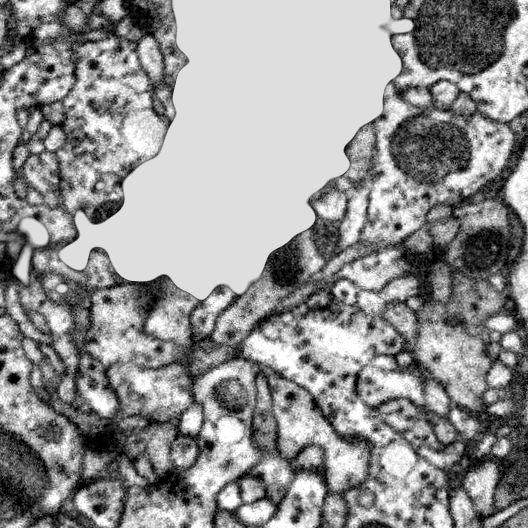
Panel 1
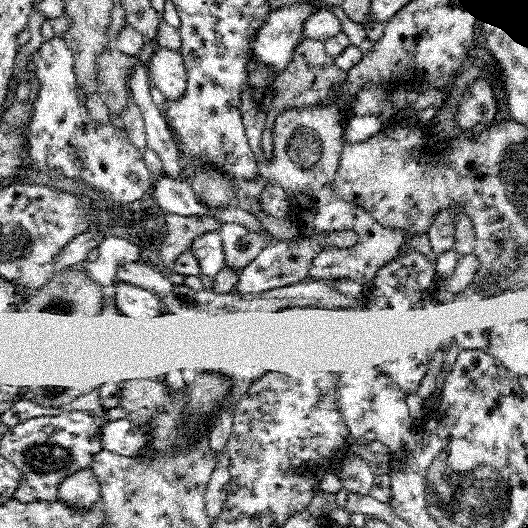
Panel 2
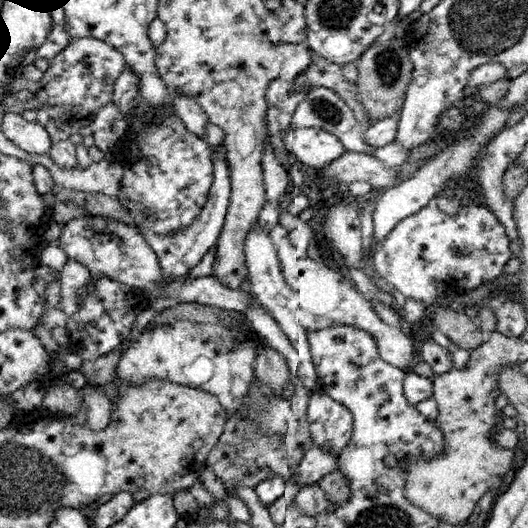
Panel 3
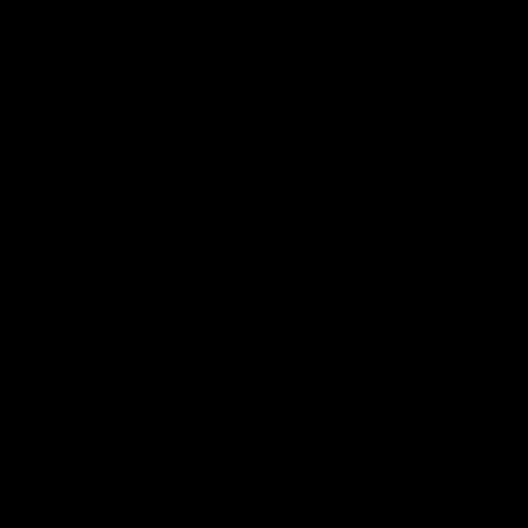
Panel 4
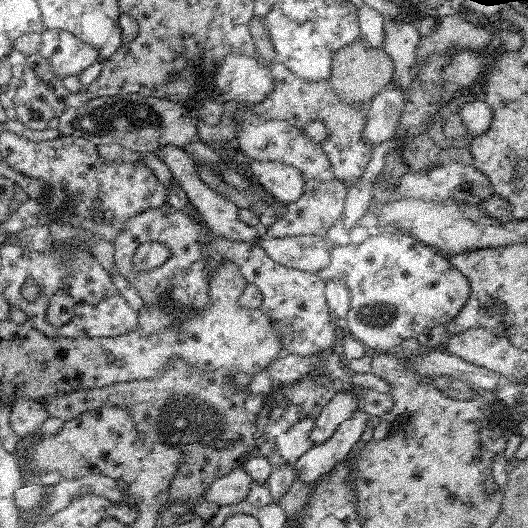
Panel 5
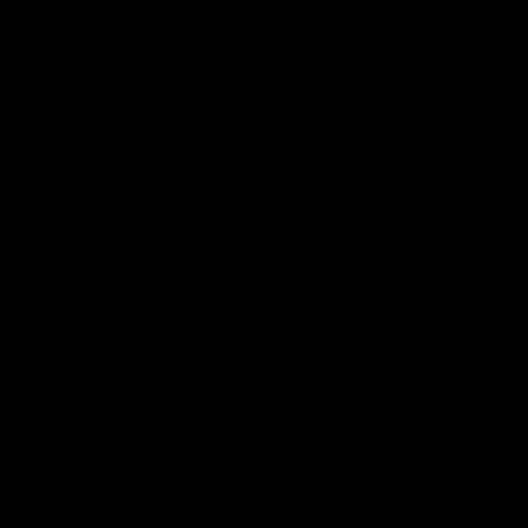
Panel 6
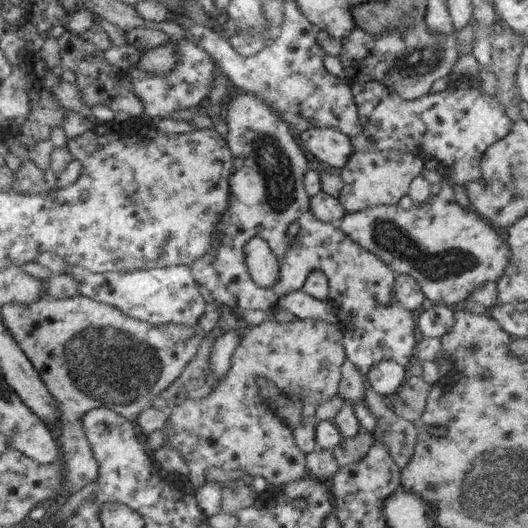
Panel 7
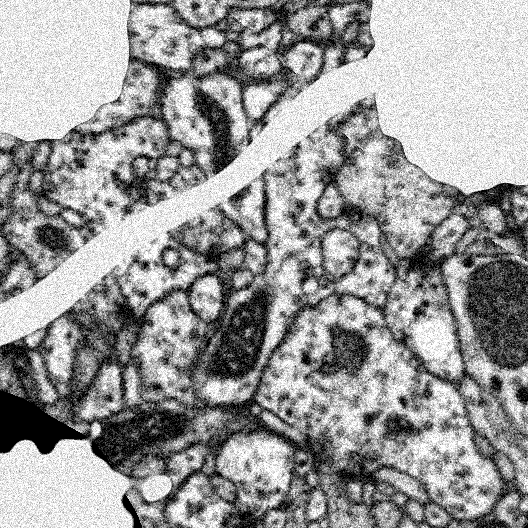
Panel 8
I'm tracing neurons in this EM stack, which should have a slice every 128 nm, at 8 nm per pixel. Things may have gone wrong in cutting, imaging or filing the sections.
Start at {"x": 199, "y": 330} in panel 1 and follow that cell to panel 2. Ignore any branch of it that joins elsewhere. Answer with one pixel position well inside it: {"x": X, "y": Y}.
{"x": 241, "y": 244}

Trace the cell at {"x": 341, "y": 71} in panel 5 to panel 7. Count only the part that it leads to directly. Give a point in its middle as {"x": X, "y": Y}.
{"x": 406, "y": 7}

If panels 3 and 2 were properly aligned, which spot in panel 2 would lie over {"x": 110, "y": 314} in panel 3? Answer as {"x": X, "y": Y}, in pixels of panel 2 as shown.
{"x": 391, "y": 291}

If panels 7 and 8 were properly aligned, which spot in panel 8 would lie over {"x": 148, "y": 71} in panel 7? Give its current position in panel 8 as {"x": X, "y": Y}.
{"x": 263, "y": 482}

